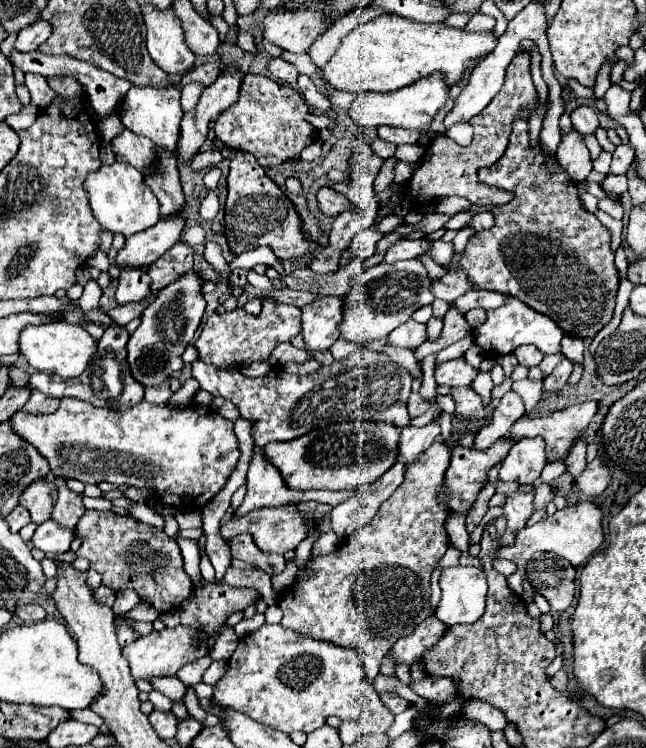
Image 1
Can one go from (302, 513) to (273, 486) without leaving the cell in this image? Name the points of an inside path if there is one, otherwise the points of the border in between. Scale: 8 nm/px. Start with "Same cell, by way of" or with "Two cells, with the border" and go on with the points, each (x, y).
Two cells, with the border (234, 519), (243, 518), (246, 514), (258, 510), (258, 508), (282, 507), (288, 504), (306, 503), (307, 501), (330, 503), (333, 507)

